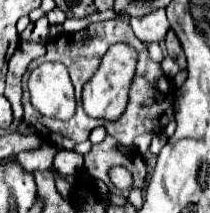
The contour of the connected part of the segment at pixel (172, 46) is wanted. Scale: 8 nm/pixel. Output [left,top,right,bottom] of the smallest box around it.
[165,30,187,70]

